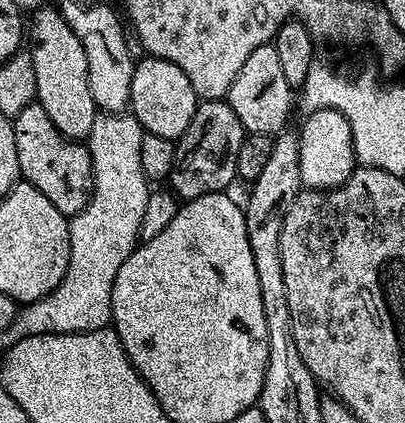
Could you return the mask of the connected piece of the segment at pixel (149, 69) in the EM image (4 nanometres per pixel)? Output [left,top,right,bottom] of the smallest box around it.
[129,57,197,141]

